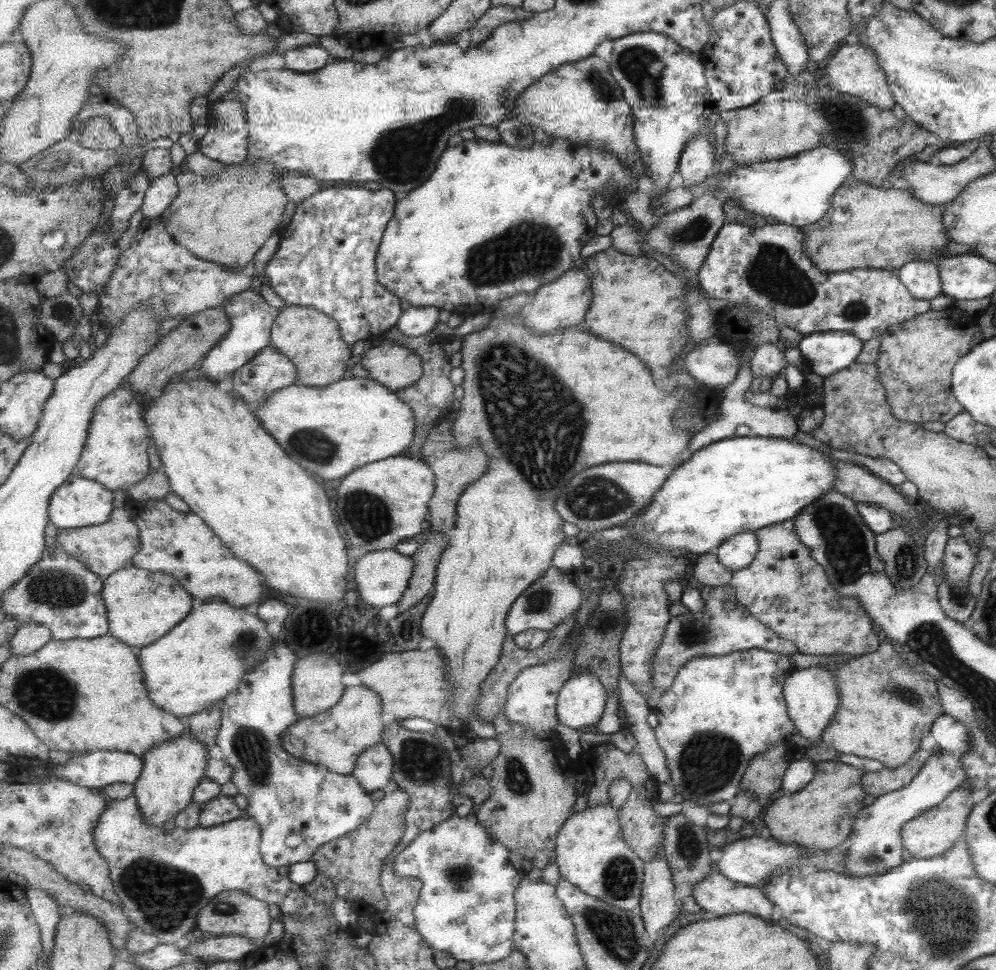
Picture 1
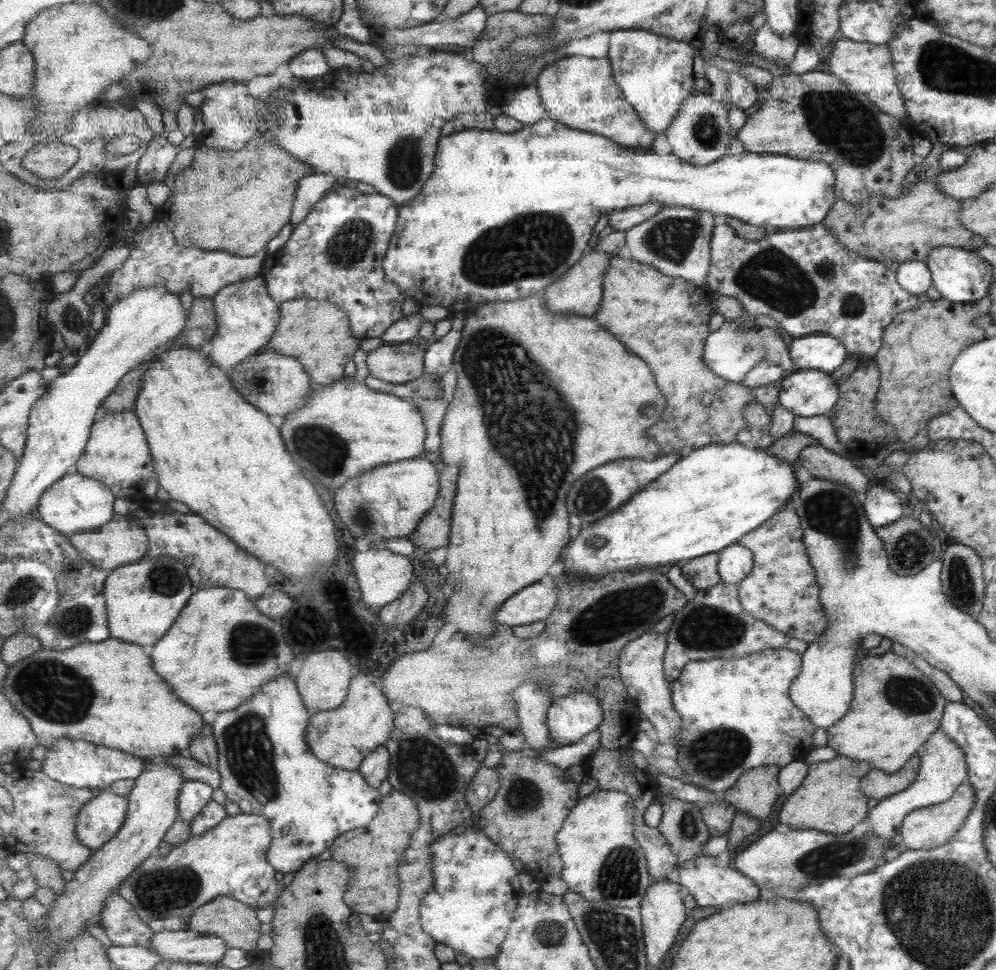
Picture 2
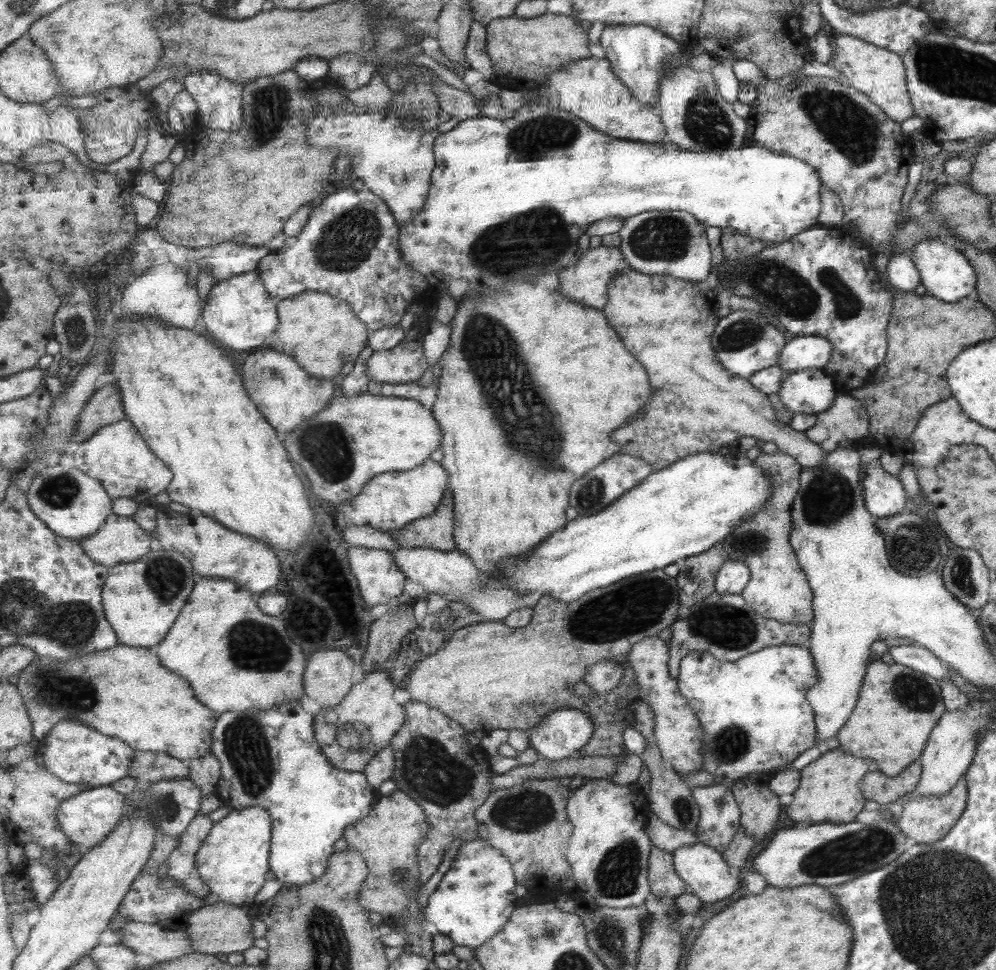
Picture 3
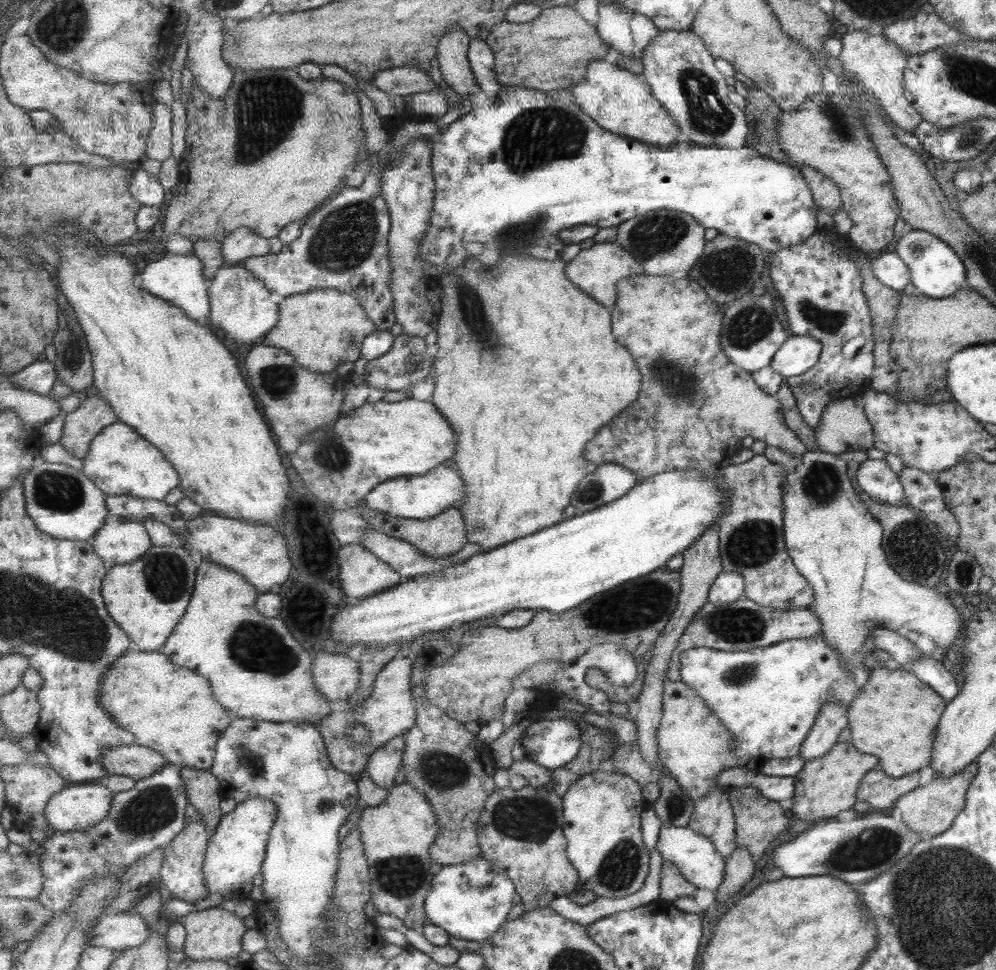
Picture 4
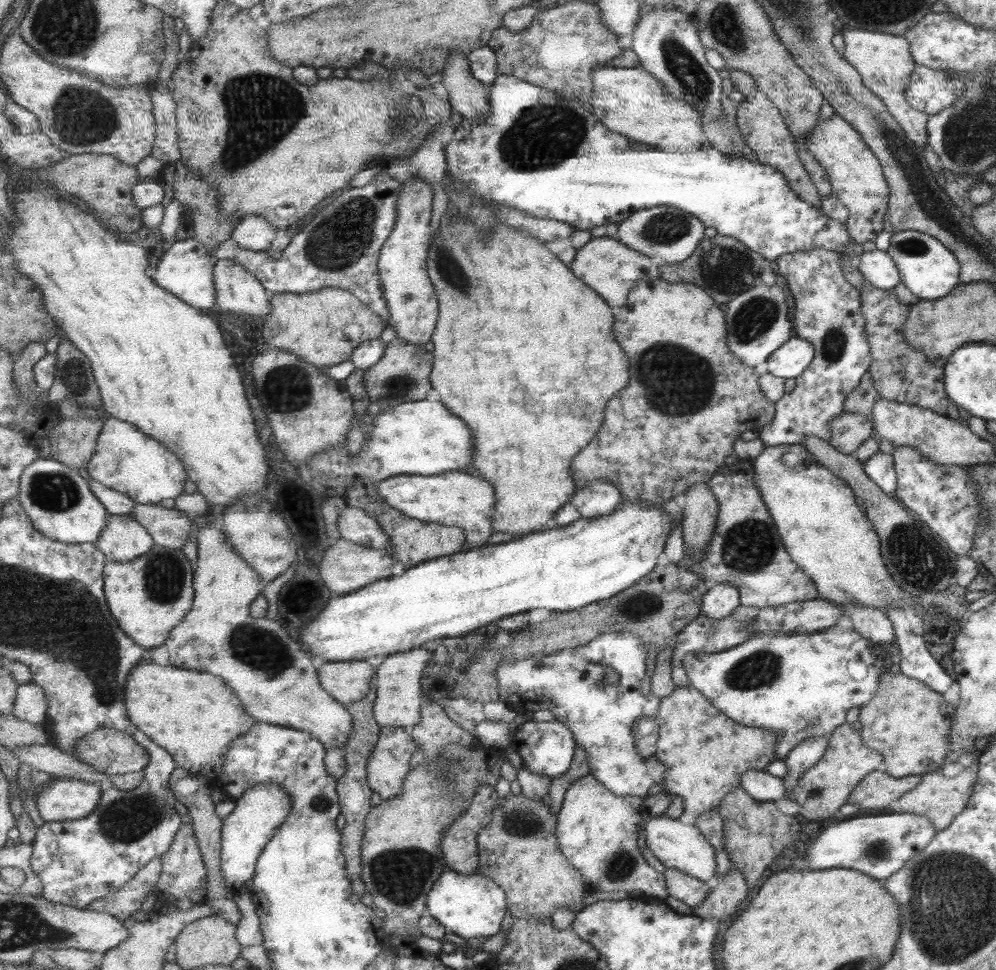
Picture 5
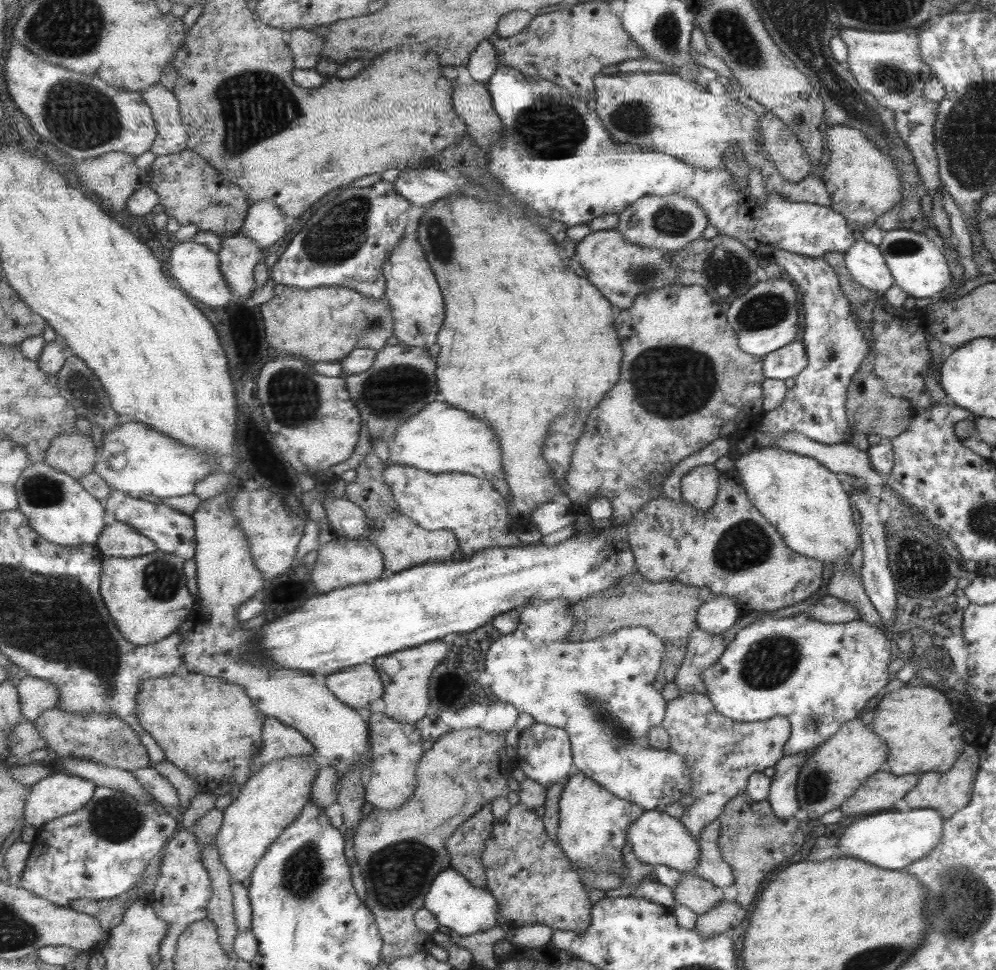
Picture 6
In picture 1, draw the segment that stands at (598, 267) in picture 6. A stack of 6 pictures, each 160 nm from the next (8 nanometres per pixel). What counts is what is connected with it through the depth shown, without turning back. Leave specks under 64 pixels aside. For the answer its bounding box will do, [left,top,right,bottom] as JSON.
[522,268,593,335]

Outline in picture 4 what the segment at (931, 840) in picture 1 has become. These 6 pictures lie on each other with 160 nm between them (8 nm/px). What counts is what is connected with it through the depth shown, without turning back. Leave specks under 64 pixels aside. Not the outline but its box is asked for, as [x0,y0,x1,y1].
[895,761,977,839]

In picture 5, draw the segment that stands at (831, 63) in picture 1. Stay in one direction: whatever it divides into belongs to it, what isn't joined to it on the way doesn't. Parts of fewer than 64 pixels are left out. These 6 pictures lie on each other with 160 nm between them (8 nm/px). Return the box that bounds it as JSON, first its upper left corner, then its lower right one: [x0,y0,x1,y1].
[841,30,929,150]

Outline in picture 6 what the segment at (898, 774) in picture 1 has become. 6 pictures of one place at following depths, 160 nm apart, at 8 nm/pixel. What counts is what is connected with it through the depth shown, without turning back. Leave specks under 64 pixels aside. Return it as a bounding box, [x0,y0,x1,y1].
[838,768,921,816]

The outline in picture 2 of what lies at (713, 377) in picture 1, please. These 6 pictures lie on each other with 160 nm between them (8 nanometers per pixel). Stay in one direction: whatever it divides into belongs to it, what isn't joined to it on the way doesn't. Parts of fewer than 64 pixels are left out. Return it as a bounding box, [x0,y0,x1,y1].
[702,320,795,383]

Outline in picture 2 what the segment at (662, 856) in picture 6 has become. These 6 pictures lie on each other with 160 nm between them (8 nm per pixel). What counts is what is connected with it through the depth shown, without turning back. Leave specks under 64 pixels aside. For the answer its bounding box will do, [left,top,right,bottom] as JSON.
[677,856,759,910]

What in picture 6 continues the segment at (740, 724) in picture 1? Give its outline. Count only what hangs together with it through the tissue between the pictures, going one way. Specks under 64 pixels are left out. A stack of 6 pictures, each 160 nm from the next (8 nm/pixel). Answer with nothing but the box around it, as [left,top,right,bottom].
[700,610,889,757]

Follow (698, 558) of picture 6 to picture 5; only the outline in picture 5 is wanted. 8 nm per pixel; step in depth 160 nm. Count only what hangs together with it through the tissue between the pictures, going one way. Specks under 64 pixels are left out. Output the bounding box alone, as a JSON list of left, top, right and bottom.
[677,464,818,608]

